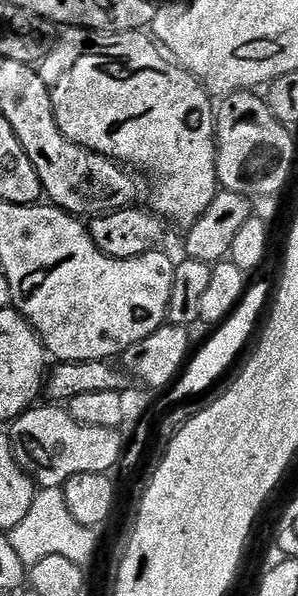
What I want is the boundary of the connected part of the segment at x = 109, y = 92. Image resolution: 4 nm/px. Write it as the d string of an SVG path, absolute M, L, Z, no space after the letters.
M84 27L63 30L54 48L42 58L40 74L44 85L48 85L48 97L52 97L56 125L60 125L60 133L68 141L139 172L154 174L153 214L167 224L188 229L212 205L220 190L216 173L215 100L200 80L167 57L145 30L113 33L88 31Z

